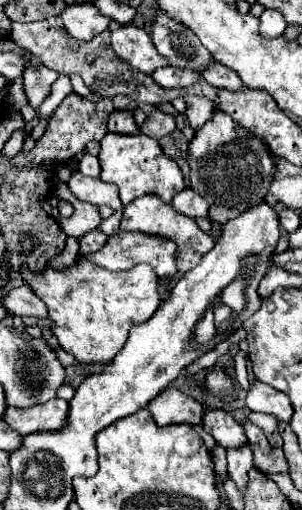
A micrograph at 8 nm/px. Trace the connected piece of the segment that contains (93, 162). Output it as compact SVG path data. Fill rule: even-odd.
M83 154L83 158L79 160L79 172L83 172L85 176L99 176L99 158L91 156L91 154Z

